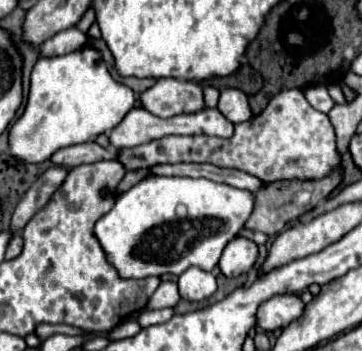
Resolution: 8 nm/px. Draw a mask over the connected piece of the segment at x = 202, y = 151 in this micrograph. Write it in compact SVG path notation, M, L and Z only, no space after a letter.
M283 89L277 93L267 107L251 117L251 121L243 121L235 125L235 131L229 139L221 137L207 137L207 135L193 135L193 137L161 137L131 149L117 149L117 161L127 169L141 169L141 167L153 167L159 163L211 163L217 167L229 167L229 169L239 169L243 173L249 173L253 177L259 177L261 181L279 181L279 179L321 179L331 173L331 169L339 163L339 155L335 149L335 131L331 121L327 119L325 113L315 111L303 93L299 89Z

